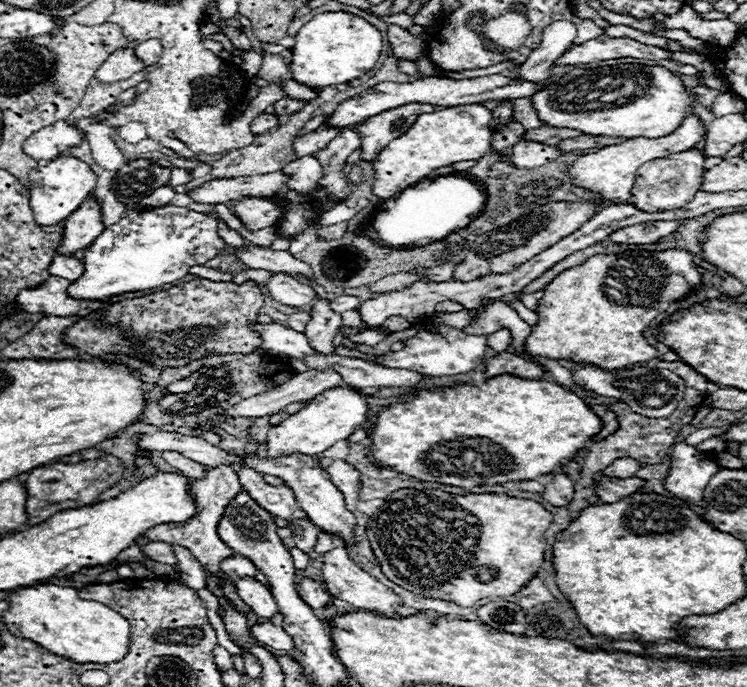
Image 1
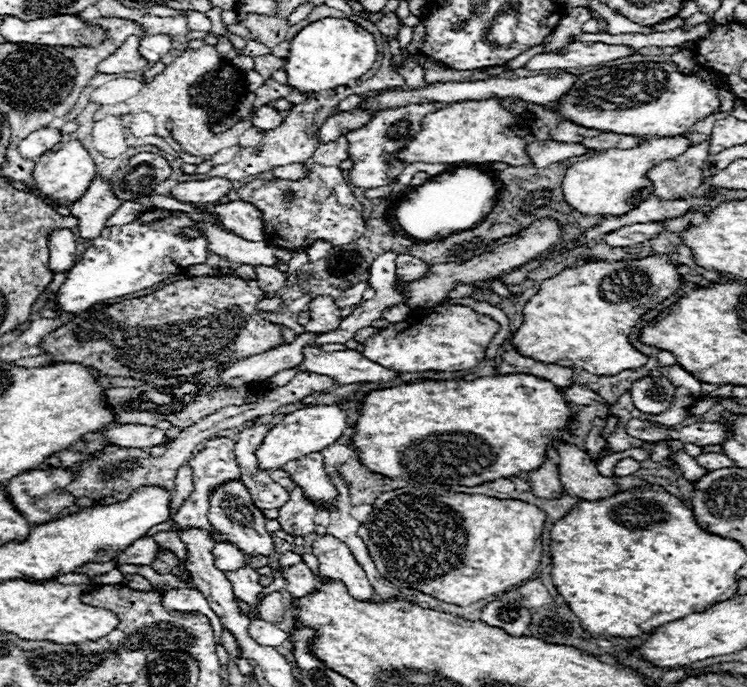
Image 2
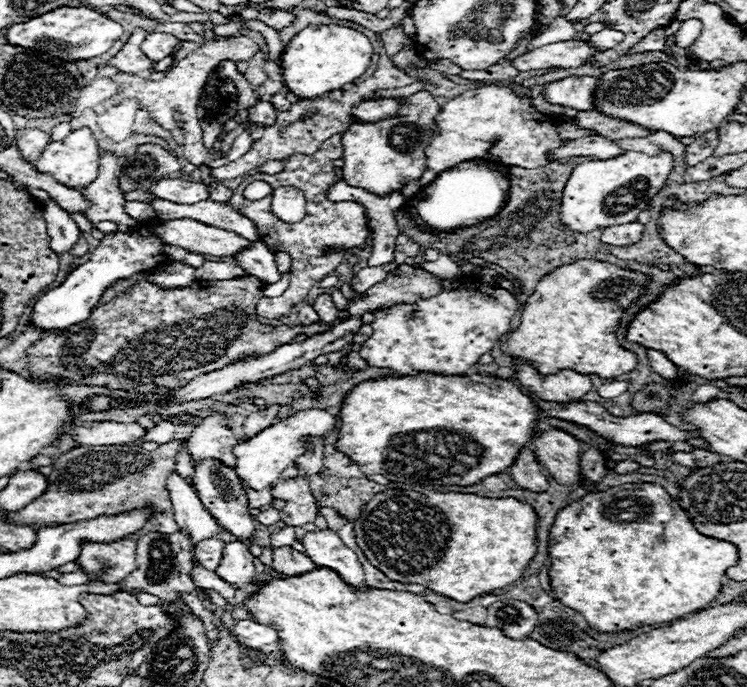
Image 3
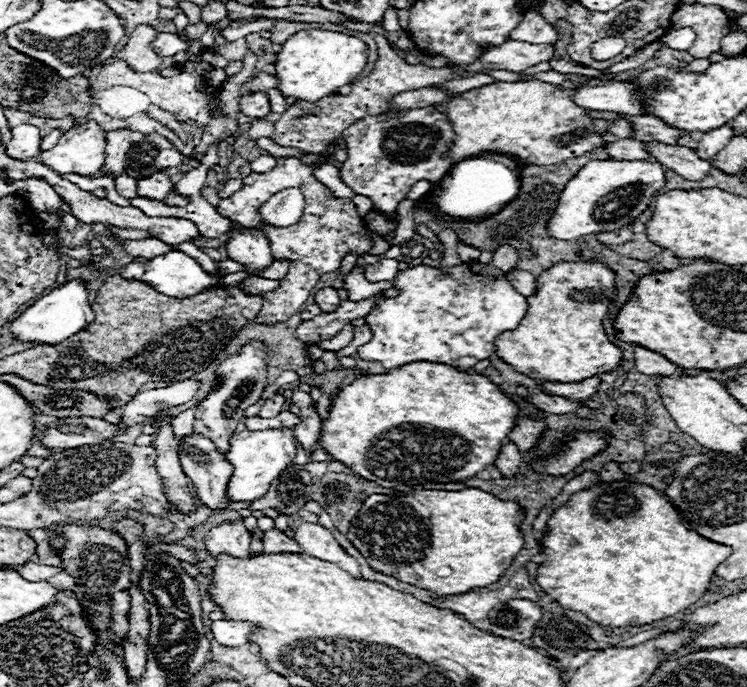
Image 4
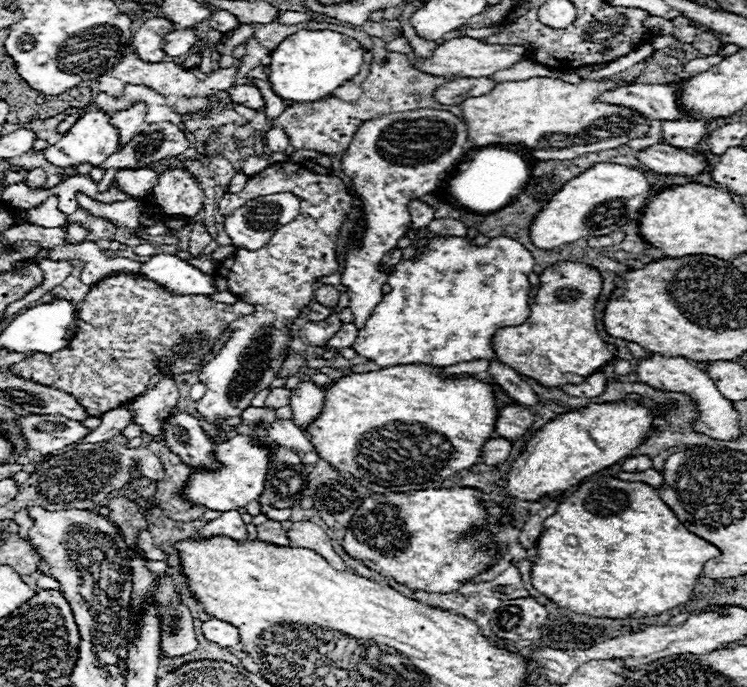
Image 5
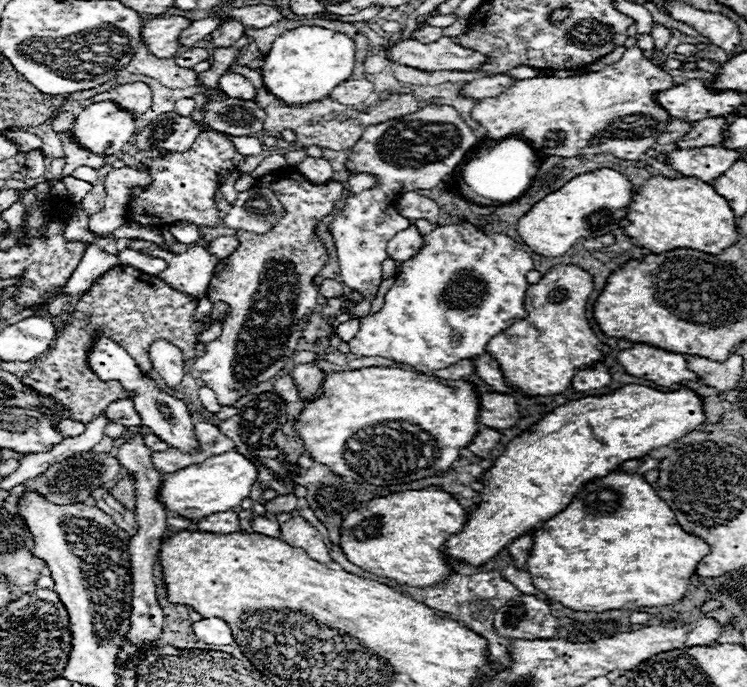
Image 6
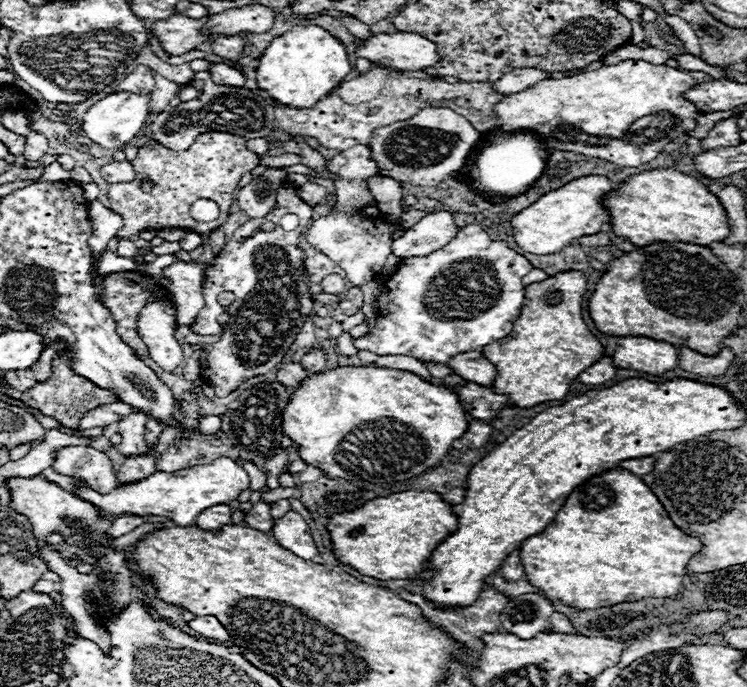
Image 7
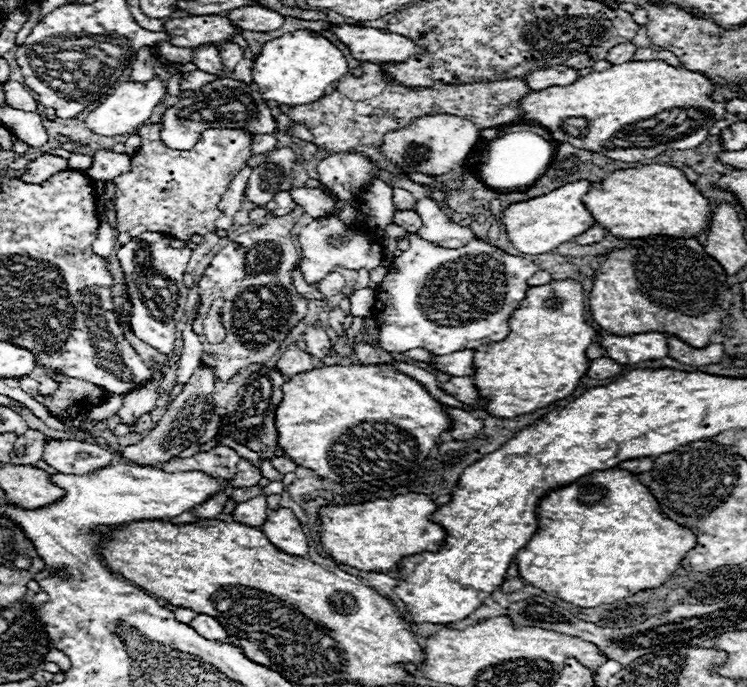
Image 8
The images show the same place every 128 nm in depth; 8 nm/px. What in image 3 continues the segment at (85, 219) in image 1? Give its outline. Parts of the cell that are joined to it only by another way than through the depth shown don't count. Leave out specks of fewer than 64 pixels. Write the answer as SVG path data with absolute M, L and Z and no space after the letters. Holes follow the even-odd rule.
M102 152L100 174L90 182L82 194L94 204L88 214L84 214L92 224L110 220L118 224L118 232L134 232L140 222L130 218L124 210L124 196L120 192L120 160L112 152Z

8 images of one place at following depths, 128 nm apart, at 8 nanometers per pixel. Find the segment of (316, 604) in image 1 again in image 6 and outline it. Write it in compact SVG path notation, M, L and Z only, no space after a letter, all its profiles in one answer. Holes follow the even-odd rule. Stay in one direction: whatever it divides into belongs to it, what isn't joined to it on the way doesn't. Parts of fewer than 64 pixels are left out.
M264 512L262 516L254 516L252 518L252 530L258 534L264 534L264 536L280 538L280 524L272 512Z

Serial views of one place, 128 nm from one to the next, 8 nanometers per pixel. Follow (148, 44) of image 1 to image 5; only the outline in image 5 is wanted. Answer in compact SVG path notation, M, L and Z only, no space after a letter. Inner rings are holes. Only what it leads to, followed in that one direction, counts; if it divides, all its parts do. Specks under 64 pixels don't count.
M194 28L174 30L172 34L168 34L168 38L164 38L164 52L168 56L184 56L190 52L196 40L198 40L198 34Z

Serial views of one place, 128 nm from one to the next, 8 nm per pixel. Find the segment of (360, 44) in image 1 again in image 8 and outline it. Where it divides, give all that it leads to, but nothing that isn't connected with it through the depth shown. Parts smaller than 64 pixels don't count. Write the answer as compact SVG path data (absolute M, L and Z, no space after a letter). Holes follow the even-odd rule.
M296 30L262 46L262 52L254 58L252 82L258 84L264 100L286 106L300 106L322 98L324 90L338 82L346 72L346 58L332 42L328 42L324 36L314 36L308 30Z

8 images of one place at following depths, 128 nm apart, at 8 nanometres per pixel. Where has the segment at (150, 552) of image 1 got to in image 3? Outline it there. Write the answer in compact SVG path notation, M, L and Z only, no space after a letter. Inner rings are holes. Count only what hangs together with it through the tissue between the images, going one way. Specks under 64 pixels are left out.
M118 540L118 542L82 542L82 552L76 558L76 564L84 574L90 576L90 582L106 582L120 584L132 570L136 570L136 544L134 540Z

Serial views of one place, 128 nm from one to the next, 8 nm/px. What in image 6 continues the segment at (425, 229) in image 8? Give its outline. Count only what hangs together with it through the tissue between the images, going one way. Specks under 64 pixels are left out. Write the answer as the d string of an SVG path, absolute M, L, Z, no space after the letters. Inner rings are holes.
M410 226L408 230L396 234L388 242L388 254L398 262L406 262L414 258L422 248L424 248L424 236L418 232L416 226Z

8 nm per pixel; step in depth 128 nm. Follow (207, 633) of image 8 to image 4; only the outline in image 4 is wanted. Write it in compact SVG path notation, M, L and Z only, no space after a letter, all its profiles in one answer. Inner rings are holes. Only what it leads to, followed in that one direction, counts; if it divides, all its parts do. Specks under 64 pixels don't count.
M216 620L210 626L212 636L222 646L242 646L248 644L248 622L236 622L236 620Z

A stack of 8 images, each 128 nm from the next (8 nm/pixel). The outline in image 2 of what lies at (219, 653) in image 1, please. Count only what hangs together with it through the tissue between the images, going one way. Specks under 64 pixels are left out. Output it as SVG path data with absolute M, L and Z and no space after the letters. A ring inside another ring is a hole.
M168 590L162 596L162 606L166 610L176 610L176 612L200 612L210 618L210 624L214 628L214 641L221 644L222 624L220 618L210 610L206 598L198 590Z

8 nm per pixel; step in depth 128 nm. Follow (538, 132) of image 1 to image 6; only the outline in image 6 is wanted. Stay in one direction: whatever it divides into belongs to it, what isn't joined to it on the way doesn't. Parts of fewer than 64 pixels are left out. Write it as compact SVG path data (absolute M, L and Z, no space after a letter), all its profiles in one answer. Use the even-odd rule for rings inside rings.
M724 116L720 118L704 118L700 122L694 122L694 130L678 142L680 148L704 148L704 146L720 146L724 144L724 132L728 128L728 122Z

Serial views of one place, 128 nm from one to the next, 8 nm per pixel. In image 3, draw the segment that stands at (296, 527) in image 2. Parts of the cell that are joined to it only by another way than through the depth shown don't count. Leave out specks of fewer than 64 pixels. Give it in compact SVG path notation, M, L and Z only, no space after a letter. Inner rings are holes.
M304 474L278 480L272 486L272 496L284 500L284 508L280 510L280 520L288 526L302 526L314 522L314 518L318 516L318 506L310 492L308 476Z

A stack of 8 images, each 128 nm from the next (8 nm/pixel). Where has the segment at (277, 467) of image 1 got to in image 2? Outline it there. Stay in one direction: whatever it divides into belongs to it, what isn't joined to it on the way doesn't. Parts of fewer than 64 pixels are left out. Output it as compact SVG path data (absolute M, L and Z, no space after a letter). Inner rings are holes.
M320 452L308 454L308 458L300 458L296 462L288 462L284 470L316 504L336 498L336 488L328 478L328 474L324 472L324 462Z

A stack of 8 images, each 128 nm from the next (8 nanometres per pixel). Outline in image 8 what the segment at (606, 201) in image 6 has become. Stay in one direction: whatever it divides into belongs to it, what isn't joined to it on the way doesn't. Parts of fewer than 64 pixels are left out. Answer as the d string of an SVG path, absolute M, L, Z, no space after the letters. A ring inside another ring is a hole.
M576 180L566 186L560 186L544 196L524 200L524 202L514 202L502 212L502 224L506 228L508 240L524 254L546 254L552 252L556 246L574 240L578 234L584 230L592 228L596 220L588 212L588 208L582 204L582 196L590 190L592 182L586 180Z

